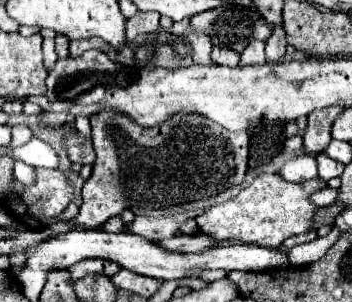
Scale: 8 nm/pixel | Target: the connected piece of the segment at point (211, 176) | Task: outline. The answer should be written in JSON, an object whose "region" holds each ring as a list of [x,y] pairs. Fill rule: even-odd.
{"region":[[[102,110],[102,114],[94,114],[92,124],[92,142],[96,150],[96,162],[92,176],[86,180],[82,188],[84,204],[80,214],[74,218],[76,224],[84,224],[88,228],[98,228],[108,218],[118,216],[122,210],[154,210],[166,208],[172,204],[184,204],[200,198],[214,196],[234,184],[240,184],[246,176],[248,168],[248,132],[230,132],[200,114],[174,114],[166,122],[142,128],[136,126],[132,118],[126,114],[118,114],[118,110]]]}

